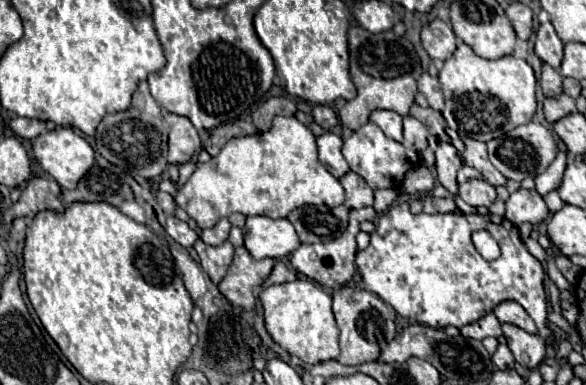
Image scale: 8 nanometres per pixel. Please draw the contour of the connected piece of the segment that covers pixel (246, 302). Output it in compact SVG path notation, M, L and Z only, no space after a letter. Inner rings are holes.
M240 246L236 248L234 260L224 280L218 284L218 288L232 306L242 310L254 310L256 298L252 294L252 288L262 284L262 280L272 272L274 264L276 260L272 258L262 258L262 260L252 258L248 250Z

